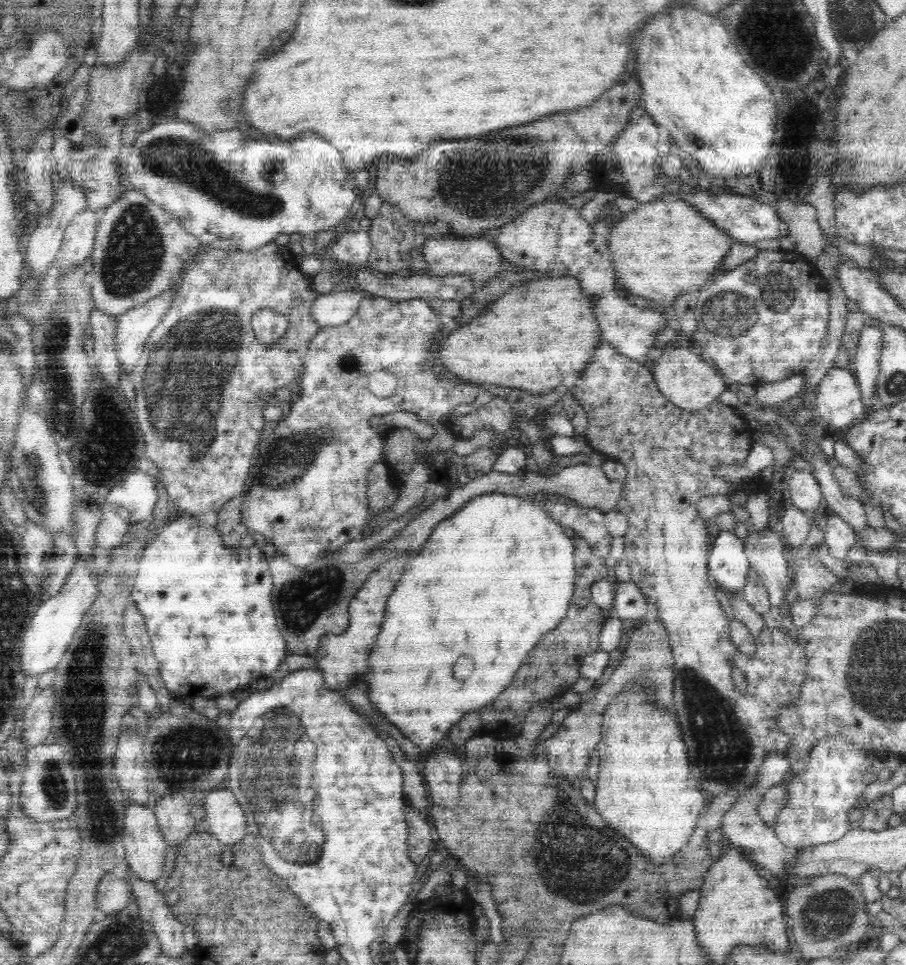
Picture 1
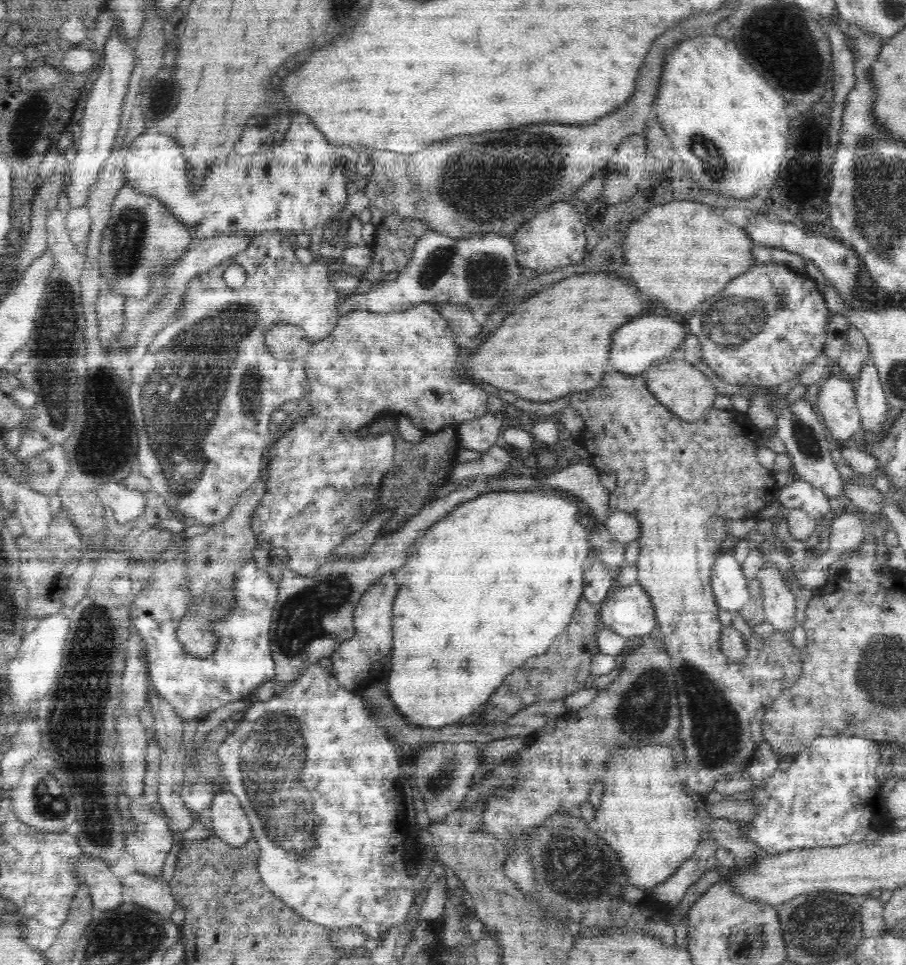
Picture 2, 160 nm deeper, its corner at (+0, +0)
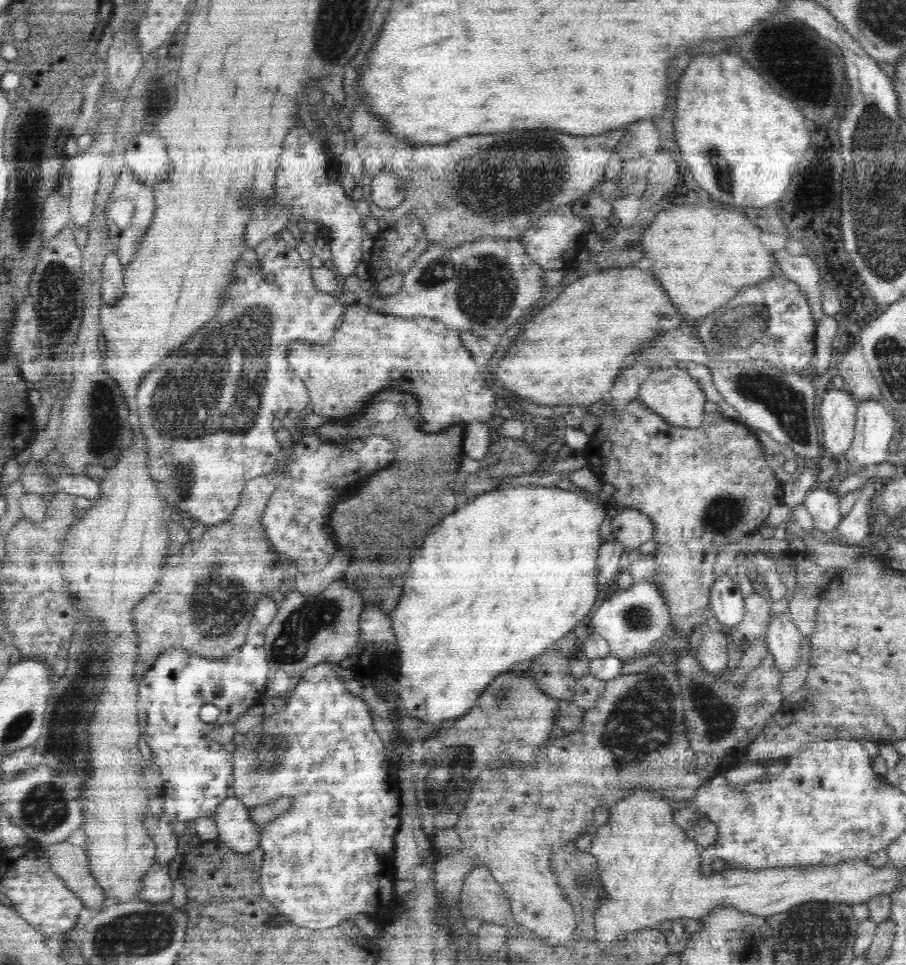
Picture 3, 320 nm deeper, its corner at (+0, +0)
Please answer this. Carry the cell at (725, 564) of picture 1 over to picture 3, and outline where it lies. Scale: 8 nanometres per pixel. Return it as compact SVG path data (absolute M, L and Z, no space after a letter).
M726 574L716 579L711 589L709 607L724 631L730 632L732 627L736 627L745 613L745 599L738 580Z

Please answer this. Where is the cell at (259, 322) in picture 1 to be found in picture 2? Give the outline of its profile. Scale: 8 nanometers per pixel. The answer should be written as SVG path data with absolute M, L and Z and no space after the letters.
M422 302L422 304L418 304L418 306L410 308L410 310L404 310L404 312L388 312L386 314L374 313L366 309L354 309L339 317L338 324L330 332L330 336L326 336L324 340L320 340L317 343L310 343L306 333L300 326L294 326L294 324L286 324L284 322L272 324L268 328L264 339L264 343L268 346L270 353L277 360L294 360L304 363L304 371L306 371L309 389L307 398L310 400L309 404L312 412L311 415L300 417L297 421L294 421L291 429L286 431L282 438L275 440L270 448L268 448L266 453L268 456L264 456L265 462L268 462L268 468L264 469L268 470L268 474L265 472L266 492L264 492L260 504L254 510L250 524L259 542L266 541L271 544L271 551L278 548L285 548L287 550L287 554L289 555L289 560L287 561L288 568L298 575L312 577L325 562L328 562L332 558L332 551L339 544L342 544L347 536L360 530L364 526L364 523L374 516L374 510L380 507L379 490L382 479L393 466L395 436L388 433L377 433L358 437L356 435L358 429L366 425L369 426L373 419L380 414L394 412L396 415L402 414L411 417L414 426L420 430L424 430L426 433L438 432L445 427L457 426L466 420L474 420L474 418L480 418L480 416L488 413L486 400L488 400L489 393L478 387L476 380L470 380L470 376L466 376L464 362L462 362L462 348L458 348L458 344L456 344L458 338L454 336L454 332L450 329L449 321L434 308L433 304L428 302Z

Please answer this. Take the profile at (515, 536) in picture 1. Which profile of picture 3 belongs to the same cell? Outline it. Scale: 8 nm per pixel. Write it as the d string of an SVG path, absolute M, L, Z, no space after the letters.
M500 486L477 497L473 497L464 508L455 509L448 516L443 516L430 532L423 538L422 548L410 564L410 575L406 576L403 594L398 608L390 614L392 629L397 640L398 654L400 654L400 678L398 678L398 694L400 696L399 712L403 716L418 718L421 722L440 725L444 721L458 718L466 714L474 706L476 698L480 696L482 688L494 680L494 676L524 666L527 662L552 647L558 640L579 630L588 623L588 614L596 604L599 593L597 578L597 559L599 558L600 526L606 520L605 501L588 499L581 493L560 488L546 488L546 486Z

